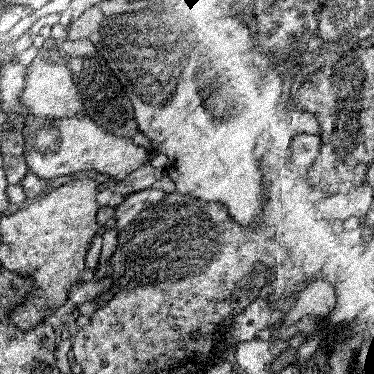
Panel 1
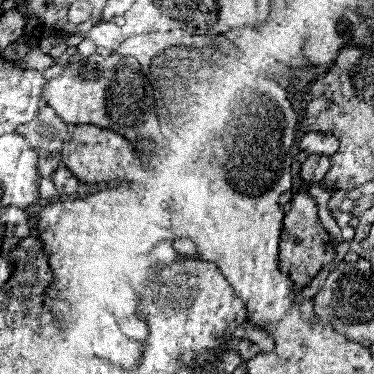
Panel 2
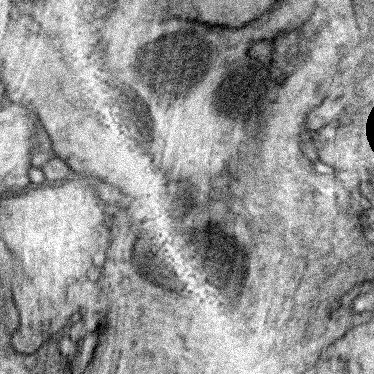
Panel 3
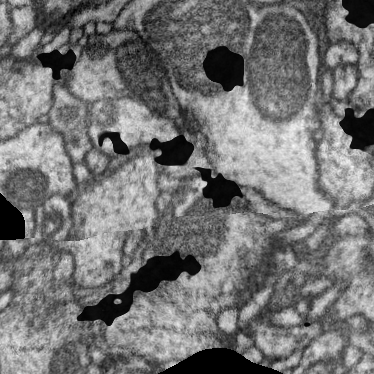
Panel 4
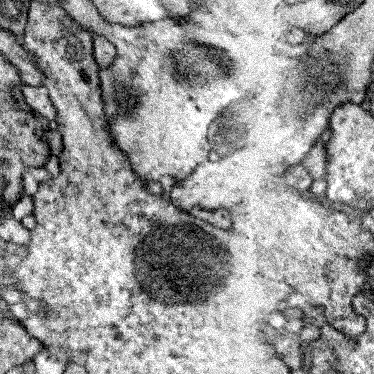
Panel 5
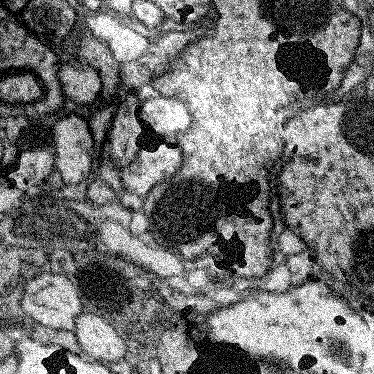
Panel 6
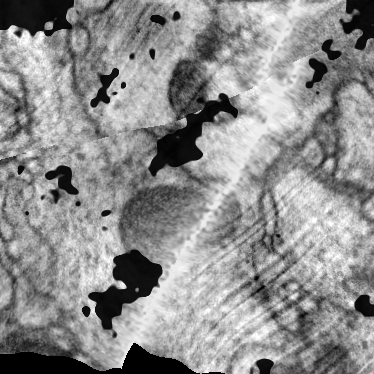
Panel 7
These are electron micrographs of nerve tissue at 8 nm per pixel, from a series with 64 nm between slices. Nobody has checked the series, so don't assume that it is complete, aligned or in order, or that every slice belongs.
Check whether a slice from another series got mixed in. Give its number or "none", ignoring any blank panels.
6

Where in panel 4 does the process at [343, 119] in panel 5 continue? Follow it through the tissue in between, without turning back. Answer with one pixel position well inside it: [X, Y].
[21, 172]

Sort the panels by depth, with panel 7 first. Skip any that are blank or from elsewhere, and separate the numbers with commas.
7, 5, 3, 1, 4, 2

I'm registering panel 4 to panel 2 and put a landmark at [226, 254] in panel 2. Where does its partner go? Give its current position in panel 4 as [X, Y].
[262, 181]

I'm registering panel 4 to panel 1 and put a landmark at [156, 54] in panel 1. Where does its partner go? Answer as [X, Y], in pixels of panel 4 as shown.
[209, 35]

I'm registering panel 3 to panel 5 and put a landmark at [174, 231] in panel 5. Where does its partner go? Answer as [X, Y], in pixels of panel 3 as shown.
[188, 239]

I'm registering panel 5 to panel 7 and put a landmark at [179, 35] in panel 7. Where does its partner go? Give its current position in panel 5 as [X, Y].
[238, 76]

